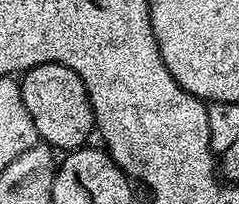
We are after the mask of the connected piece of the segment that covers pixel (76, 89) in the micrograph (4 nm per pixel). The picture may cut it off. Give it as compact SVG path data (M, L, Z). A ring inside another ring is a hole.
M43 63L29 69L20 78L19 92L21 105L27 107L27 115L31 115L33 132L44 144L57 151L72 151L82 148L88 142L85 140L89 132L92 134L95 129L93 102L83 79L79 79L71 67Z

